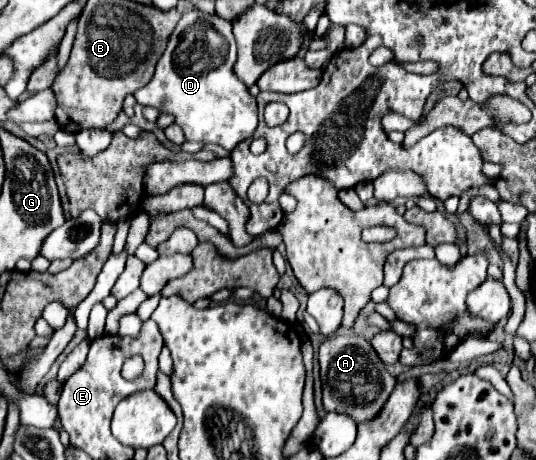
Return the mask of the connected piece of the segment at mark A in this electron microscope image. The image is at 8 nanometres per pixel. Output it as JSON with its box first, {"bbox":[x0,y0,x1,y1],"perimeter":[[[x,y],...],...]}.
{"bbox":[320,336,394,424],"perimeter":[[[330,336],[322,342],[320,352],[320,376],[324,392],[324,408],[334,412],[350,414],[358,424],[370,420],[380,412],[394,388],[394,376],[388,374],[384,362],[378,358],[376,350],[362,336]]]}

